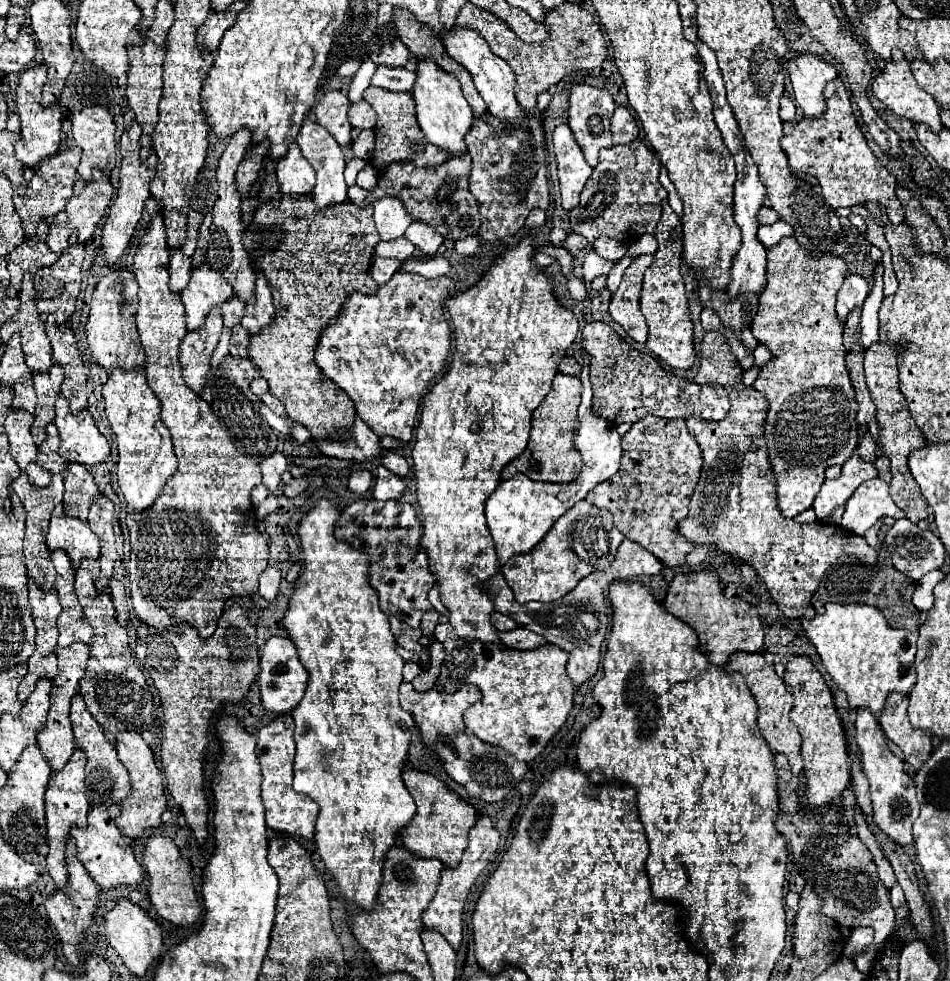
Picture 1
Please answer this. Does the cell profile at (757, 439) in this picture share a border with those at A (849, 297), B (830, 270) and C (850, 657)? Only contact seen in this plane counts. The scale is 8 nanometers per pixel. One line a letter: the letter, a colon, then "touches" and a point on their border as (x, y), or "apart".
A: apart
B: touches (768, 454)
C: touches (810, 618)

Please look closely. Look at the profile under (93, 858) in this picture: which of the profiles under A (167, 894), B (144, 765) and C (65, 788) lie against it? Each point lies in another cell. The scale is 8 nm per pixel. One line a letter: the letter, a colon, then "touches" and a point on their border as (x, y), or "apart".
A: touches (143, 870)
B: touches (118, 827)
C: touches (86, 821)

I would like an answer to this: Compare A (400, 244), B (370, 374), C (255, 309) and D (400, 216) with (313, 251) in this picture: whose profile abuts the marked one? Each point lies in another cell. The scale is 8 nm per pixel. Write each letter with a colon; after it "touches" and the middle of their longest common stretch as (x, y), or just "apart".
A: touches (375, 247)
B: touches (318, 342)
C: touches (271, 298)
D: touches (374, 223)

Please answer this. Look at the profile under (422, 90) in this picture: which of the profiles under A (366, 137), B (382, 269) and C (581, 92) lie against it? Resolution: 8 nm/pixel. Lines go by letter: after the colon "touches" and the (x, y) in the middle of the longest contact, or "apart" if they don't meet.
A: apart
B: apart
C: apart

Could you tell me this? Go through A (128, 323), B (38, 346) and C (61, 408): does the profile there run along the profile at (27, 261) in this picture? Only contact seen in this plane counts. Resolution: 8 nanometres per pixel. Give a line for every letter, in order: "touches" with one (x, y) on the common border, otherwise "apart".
A: apart
B: touches (21, 283)
C: apart

